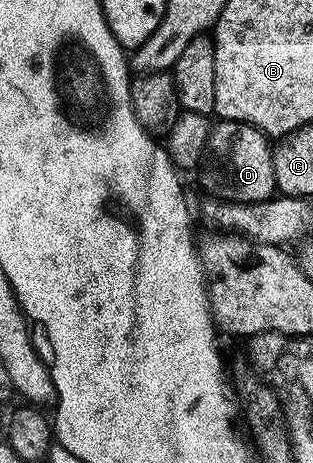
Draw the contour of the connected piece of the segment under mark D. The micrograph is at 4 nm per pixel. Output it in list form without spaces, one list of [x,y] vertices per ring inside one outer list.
[[[217,120],[210,129],[208,151],[204,163],[198,170],[200,185],[209,198],[217,202],[233,201],[253,205],[259,201],[270,201],[276,193],[274,183],[274,145],[268,134],[255,129],[245,121]]]

